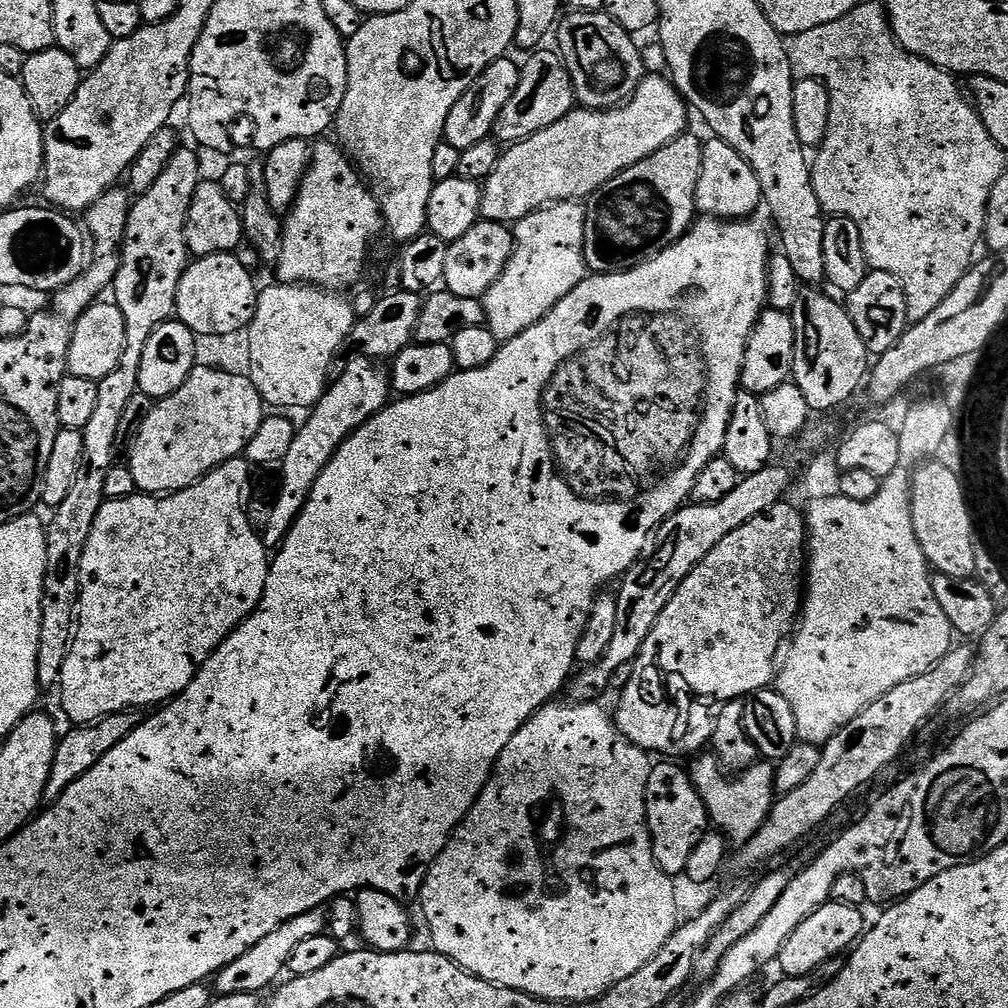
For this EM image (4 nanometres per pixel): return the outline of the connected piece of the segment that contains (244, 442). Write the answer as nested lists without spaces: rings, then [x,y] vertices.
[[[195,367],[186,378],[186,382],[182,382],[182,386],[178,386],[178,390],[174,390],[174,394],[170,394],[164,400],[157,400],[150,410],[150,418],[146,418],[142,430],[138,430],[138,438],[132,447],[132,454],[126,461],[126,467],[134,474],[134,482],[137,489],[144,494],[171,494],[180,492],[183,488],[189,488],[191,484],[197,484],[207,472],[212,472],[218,466],[222,466],[228,460],[235,460],[247,449],[250,438],[254,438],[258,426],[262,426],[266,415],[266,405],[264,399],[258,394],[258,390],[253,386],[252,381],[247,376],[239,376],[238,374],[224,372],[218,367],[202,368]]]

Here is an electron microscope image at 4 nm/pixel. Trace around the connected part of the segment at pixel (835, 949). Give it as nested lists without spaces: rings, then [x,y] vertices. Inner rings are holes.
[[[835,902],[814,910],[814,914],[810,914],[810,918],[806,918],[806,922],[802,922],[790,938],[786,938],[786,946],[782,946],[778,957],[779,971],[786,976],[801,976],[810,974],[810,970],[820,968],[826,962],[843,957],[866,931],[862,913],[860,908]]]

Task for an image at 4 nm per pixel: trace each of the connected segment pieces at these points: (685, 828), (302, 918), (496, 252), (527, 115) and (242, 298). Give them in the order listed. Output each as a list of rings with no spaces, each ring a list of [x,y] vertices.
[[[653,763],[648,785],[644,791],[644,801],[654,858],[667,876],[680,878],[684,876],[686,862],[690,862],[690,854],[693,853],[694,846],[698,846],[698,842],[702,842],[704,833],[709,831],[710,821],[689,769],[679,768],[676,764],[679,763]]]
[[[318,908],[290,918],[290,922],[278,926],[278,930],[274,930],[271,934],[266,934],[266,938],[262,938],[262,942],[258,942],[258,946],[246,950],[246,954],[242,954],[242,958],[234,958],[234,962],[230,962],[230,966],[226,966],[216,973],[214,977],[215,995],[260,994],[263,993],[263,988],[271,989],[272,980],[279,981],[281,979],[281,977],[279,978],[280,971],[283,973],[287,969],[288,959],[290,954],[294,954],[294,949],[306,938],[325,935],[327,926],[327,915]]]
[[[477,220],[474,227],[462,234],[462,238],[448,244],[443,287],[458,294],[458,298],[480,300],[500,277],[500,271],[508,265],[508,259],[512,257],[513,243],[514,232],[509,225],[501,224],[498,220]]]
[[[536,50],[531,53],[528,61],[523,61],[520,70],[520,81],[510,94],[510,102],[502,106],[502,114],[492,127],[492,136],[499,140],[501,145],[511,146],[520,140],[538,134],[546,126],[554,126],[554,122],[573,111],[576,92],[572,89],[572,79],[568,67],[564,65],[564,58],[559,51],[544,52]]]
[[[231,252],[193,259],[178,282],[175,319],[200,335],[232,335],[252,325],[256,313],[258,283],[252,272]]]

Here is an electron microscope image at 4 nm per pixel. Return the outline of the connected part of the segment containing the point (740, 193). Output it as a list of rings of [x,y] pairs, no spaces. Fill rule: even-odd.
[[[717,138],[709,139],[703,141],[702,170],[698,174],[696,191],[697,213],[718,220],[742,220],[751,217],[751,212],[762,204],[758,174],[734,146]]]

